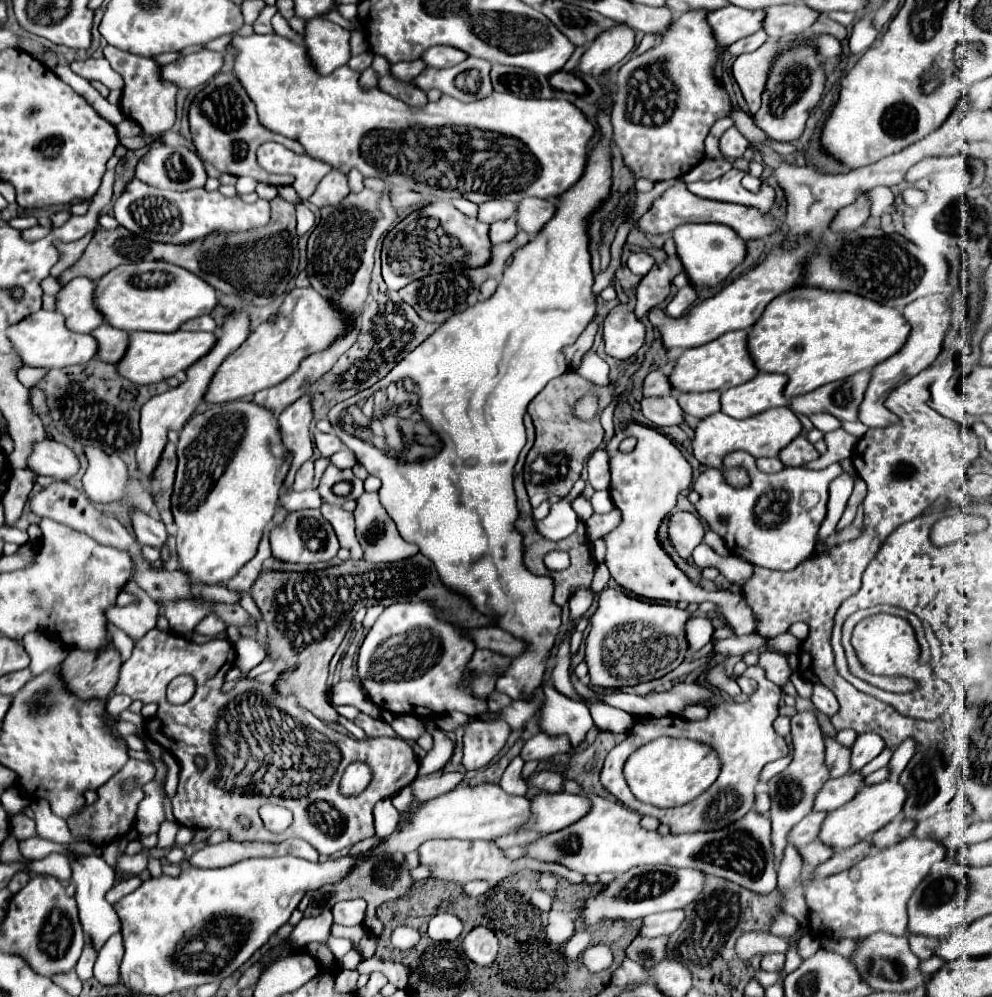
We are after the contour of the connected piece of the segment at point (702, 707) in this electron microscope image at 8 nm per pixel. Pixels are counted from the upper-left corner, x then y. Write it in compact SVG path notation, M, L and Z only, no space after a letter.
M690 704L688 708L684 708L684 712L680 712L680 716L686 720L702 720L708 716L708 706L706 704Z

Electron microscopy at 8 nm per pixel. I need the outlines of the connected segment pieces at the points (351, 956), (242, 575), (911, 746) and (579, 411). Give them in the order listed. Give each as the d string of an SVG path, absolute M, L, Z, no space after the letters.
M350 950L350 952L348 952L348 954L344 956L344 958L341 958L338 961L338 965L341 969L353 970L359 964L360 960L361 960L360 955L356 951Z
M264 536L260 540L260 546L258 546L258 554L226 584L228 590L234 590L234 592L248 592L250 586L256 582L258 574L260 574L260 568L262 568L262 562L270 556L270 544L268 544L268 538Z
M904 740L892 754L892 760L888 764L890 768L890 778L898 778L900 772L906 768L906 764L910 762L910 756L916 750L916 740Z
M586 392L574 406L574 414L580 420L592 420L598 412L598 396L594 392Z

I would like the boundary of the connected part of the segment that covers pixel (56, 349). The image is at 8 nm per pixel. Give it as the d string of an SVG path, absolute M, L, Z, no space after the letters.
M40 310L36 314L28 316L26 320L22 320L22 324L14 324L14 328L10 328L8 336L26 366L40 366L40 368L48 368L48 370L74 366L74 364L86 364L98 352L96 338L90 334L80 334L80 332L68 330L66 320L60 312Z

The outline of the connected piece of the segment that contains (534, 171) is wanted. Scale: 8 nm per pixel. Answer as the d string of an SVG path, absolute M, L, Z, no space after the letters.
M278 34L234 36L230 44L236 48L234 76L256 104L260 124L270 132L298 140L308 156L328 162L344 174L356 166L364 176L388 178L390 184L416 190L424 196L442 200L466 198L476 204L492 198L512 202L520 202L526 196L558 198L584 174L588 144L596 128L568 100L528 100L494 92L486 100L470 104L442 96L438 102L428 102L426 108L406 108L406 104L382 90L364 92L358 84L360 72L348 66L334 70L326 78L320 76L310 64L306 48Z

